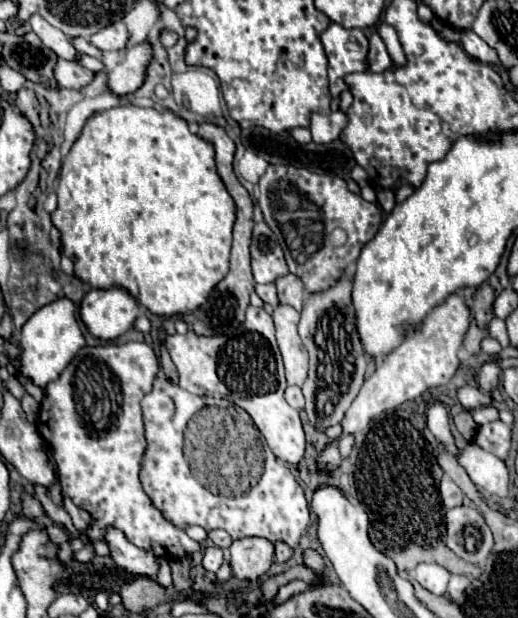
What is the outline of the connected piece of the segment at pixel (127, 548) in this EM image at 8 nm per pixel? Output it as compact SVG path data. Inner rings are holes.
M109 528L107 536L105 536L109 548L111 548L111 558L129 574L135 576L143 576L149 580L155 580L159 574L159 562L155 558L153 552L141 550L137 546L133 546L123 532L119 532L117 528Z

